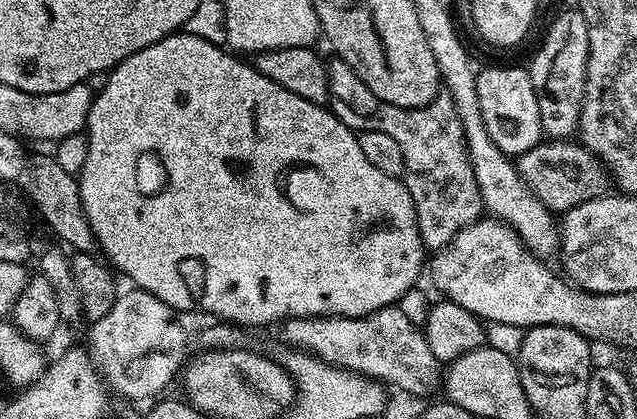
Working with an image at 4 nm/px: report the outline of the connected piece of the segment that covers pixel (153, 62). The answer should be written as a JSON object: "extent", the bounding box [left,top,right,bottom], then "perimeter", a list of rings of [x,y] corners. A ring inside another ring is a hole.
{"extent":[77,32,425,328],"perimeter":[[[176,32],[168,38],[157,40],[157,44],[149,44],[149,48],[141,48],[141,52],[133,52],[133,56],[129,56],[117,63],[107,74],[107,82],[103,89],[96,93],[85,131],[86,138],[88,137],[87,155],[83,158],[83,171],[78,171],[77,177],[79,179],[79,191],[81,192],[81,204],[85,208],[85,216],[89,220],[89,224],[93,228],[95,241],[101,254],[103,250],[104,255],[102,254],[102,257],[120,275],[123,273],[131,281],[131,284],[134,284],[138,289],[149,292],[153,296],[157,296],[157,300],[169,304],[175,311],[200,310],[203,314],[212,314],[215,317],[212,319],[222,320],[224,323],[234,324],[239,328],[267,325],[270,327],[272,324],[278,324],[287,318],[360,318],[366,314],[377,312],[386,306],[396,305],[403,299],[405,292],[416,289],[418,282],[415,281],[418,280],[419,273],[422,270],[424,273],[425,270],[423,241],[417,228],[415,205],[409,196],[407,187],[398,178],[379,174],[377,167],[370,160],[363,157],[359,134],[354,130],[350,130],[339,118],[338,113],[332,112],[330,109],[327,111],[328,107],[326,105],[310,102],[309,100],[301,100],[301,96],[293,96],[293,92],[289,92],[289,88],[281,88],[279,84],[273,84],[273,80],[269,80],[269,76],[259,76],[250,61],[244,60],[231,52],[226,52],[227,54],[219,53],[223,53],[220,47],[213,45],[209,40],[203,40],[201,36],[191,35],[186,32]]]}

